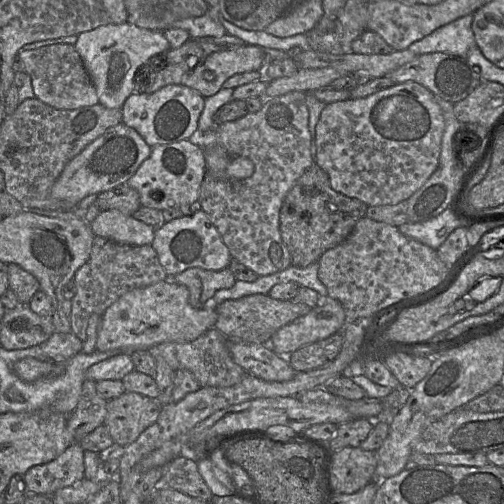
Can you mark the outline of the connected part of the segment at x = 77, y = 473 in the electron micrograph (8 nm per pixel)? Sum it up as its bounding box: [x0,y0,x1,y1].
[24,441,84,495]

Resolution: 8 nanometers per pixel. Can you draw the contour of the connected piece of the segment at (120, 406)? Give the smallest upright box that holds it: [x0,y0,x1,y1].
[104,391,161,446]

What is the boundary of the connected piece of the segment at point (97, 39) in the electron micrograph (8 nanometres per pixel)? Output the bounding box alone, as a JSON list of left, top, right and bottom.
[74,22,170,109]

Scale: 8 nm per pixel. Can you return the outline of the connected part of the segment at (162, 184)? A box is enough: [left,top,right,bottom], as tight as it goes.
[125,137,205,211]

